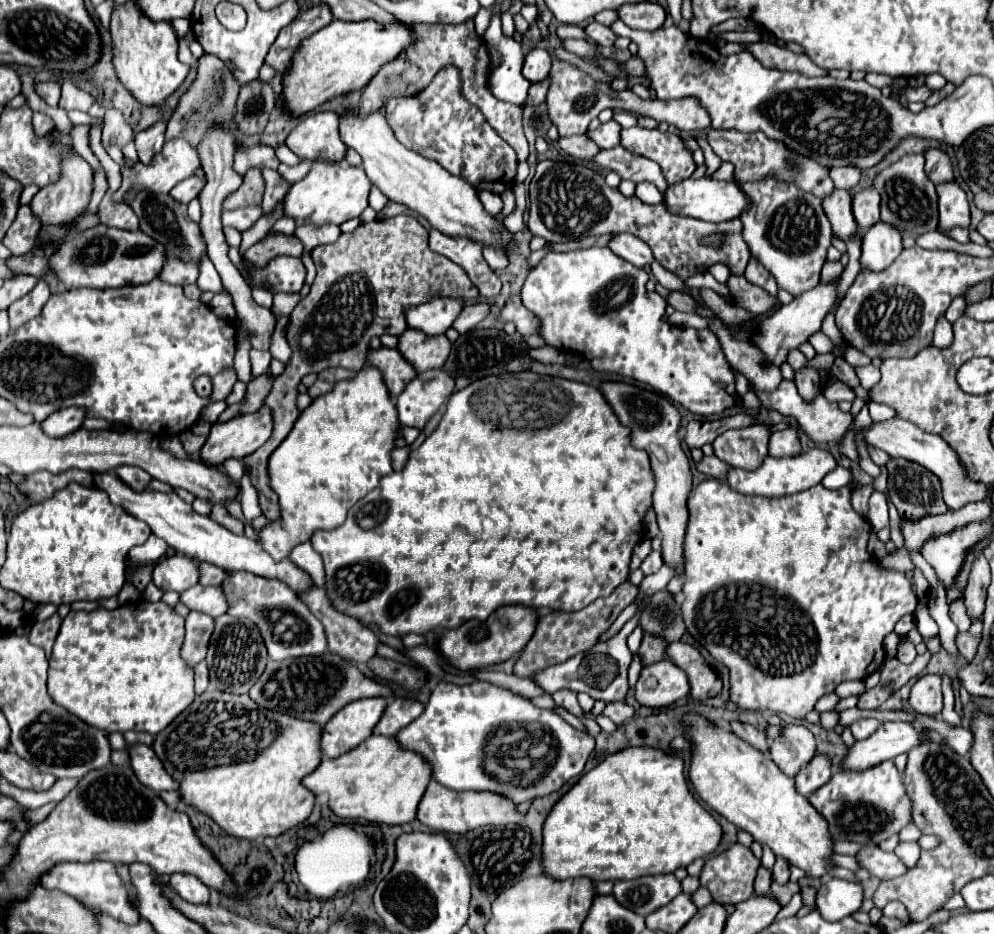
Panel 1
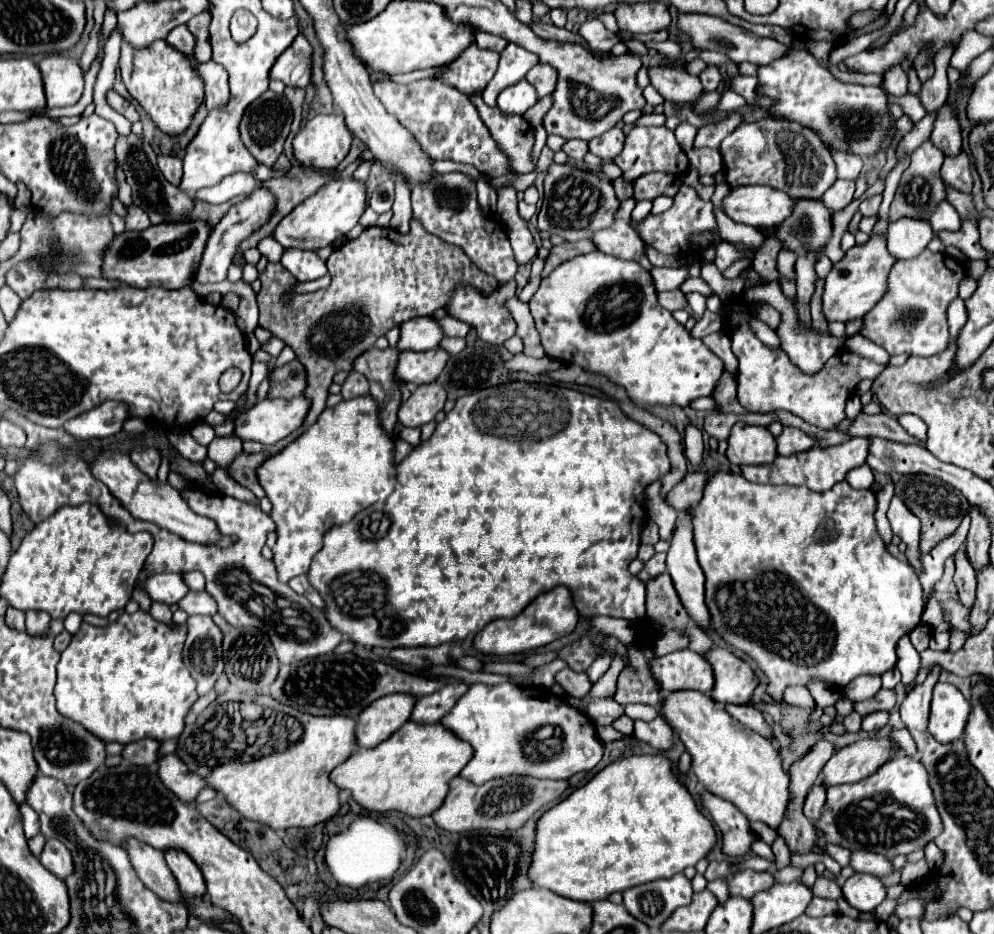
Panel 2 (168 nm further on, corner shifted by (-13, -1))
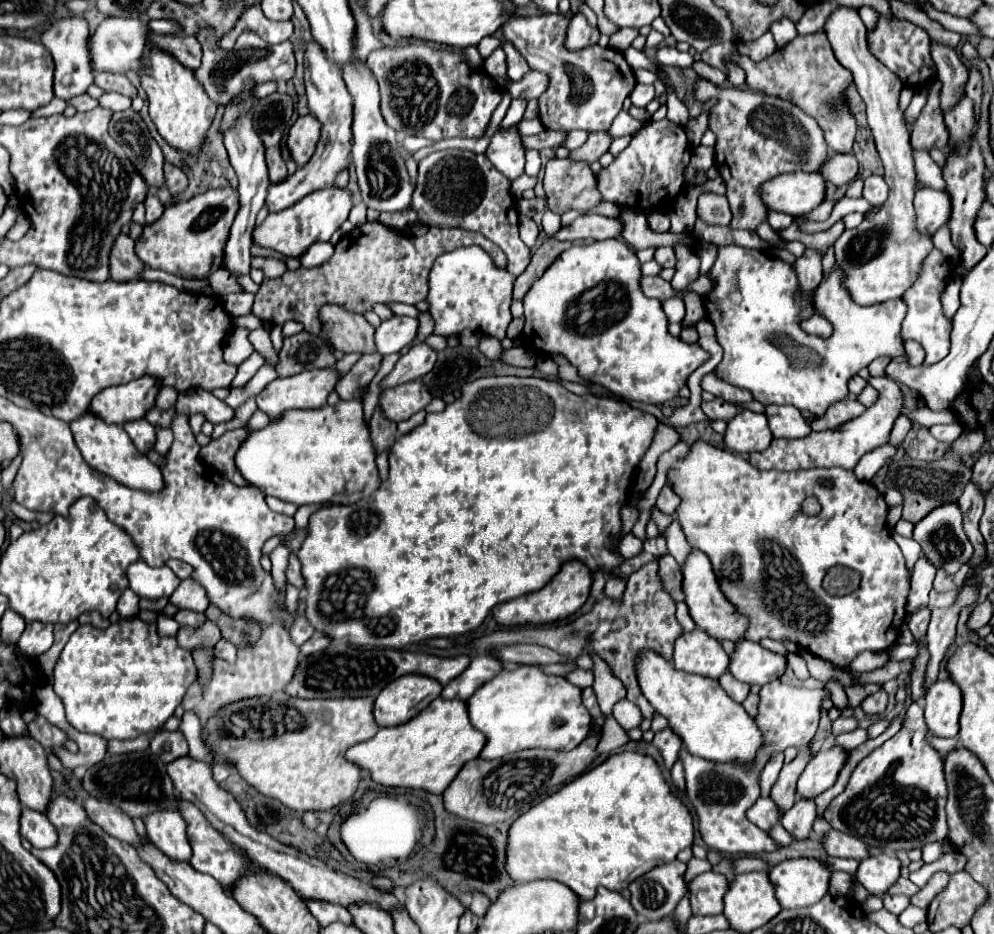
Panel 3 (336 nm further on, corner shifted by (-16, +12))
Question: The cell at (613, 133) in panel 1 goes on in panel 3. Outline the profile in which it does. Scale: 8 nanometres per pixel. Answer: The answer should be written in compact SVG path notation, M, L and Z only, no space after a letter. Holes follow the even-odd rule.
M598 131L598 133L592 133L592 135L588 137L588 141L586 141L582 147L578 147L578 149L570 151L570 155L568 155L568 157L570 157L572 161L594 163L594 161L598 161L598 157L600 157L602 153L606 153L606 151L608 151L610 143L612 143L610 135L608 135L608 133L604 133L604 131Z

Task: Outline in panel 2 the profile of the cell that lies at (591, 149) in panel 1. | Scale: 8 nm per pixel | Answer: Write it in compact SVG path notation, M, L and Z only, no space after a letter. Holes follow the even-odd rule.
M567 140L567 144L563 146L563 152L573 160L583 160L585 154L589 152L589 146L585 140Z

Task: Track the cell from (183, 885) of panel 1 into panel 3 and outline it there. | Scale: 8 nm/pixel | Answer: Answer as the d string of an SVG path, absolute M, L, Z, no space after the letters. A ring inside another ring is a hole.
M176 809L154 811L144 817L144 825L150 841L160 851L176 861L188 861L188 855L192 855L192 847L188 847L186 823Z

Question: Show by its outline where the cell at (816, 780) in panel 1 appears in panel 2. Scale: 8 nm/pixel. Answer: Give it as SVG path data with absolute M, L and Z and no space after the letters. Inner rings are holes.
M817 782L811 790L809 790L809 794L807 794L807 798L805 798L805 804L803 804L803 814L809 818L809 820L817 820L819 818L819 814L821 814L821 810L823 810L823 804L825 804L825 786L821 786L821 782Z

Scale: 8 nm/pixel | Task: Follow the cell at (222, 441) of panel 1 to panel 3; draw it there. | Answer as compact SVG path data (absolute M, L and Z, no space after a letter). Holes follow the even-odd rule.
M312 369L292 377L278 377L256 397L258 407L272 419L288 409L318 409L326 405L340 375L336 369Z

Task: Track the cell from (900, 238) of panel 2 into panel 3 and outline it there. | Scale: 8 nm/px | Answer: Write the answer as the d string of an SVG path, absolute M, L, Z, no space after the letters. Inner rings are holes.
M918 189L914 197L916 207L916 225L920 231L936 233L938 227L948 223L952 201L948 191L936 191L936 189Z

